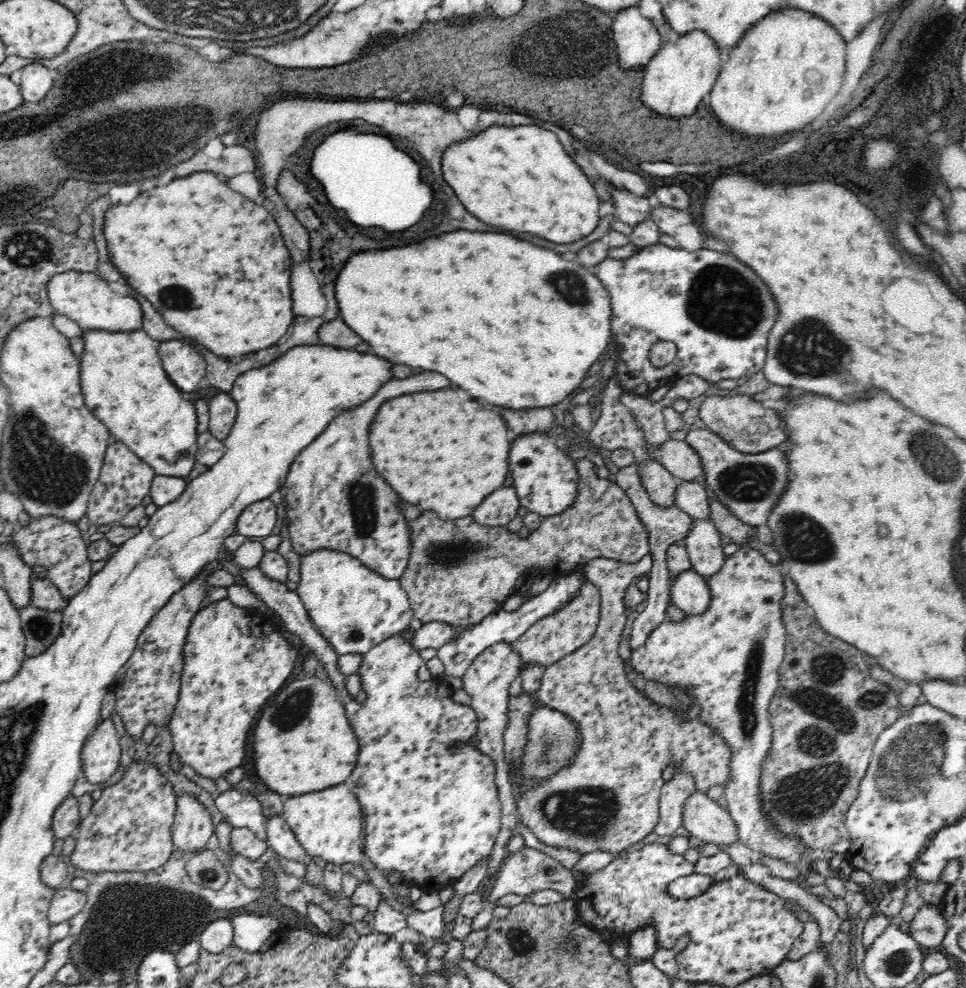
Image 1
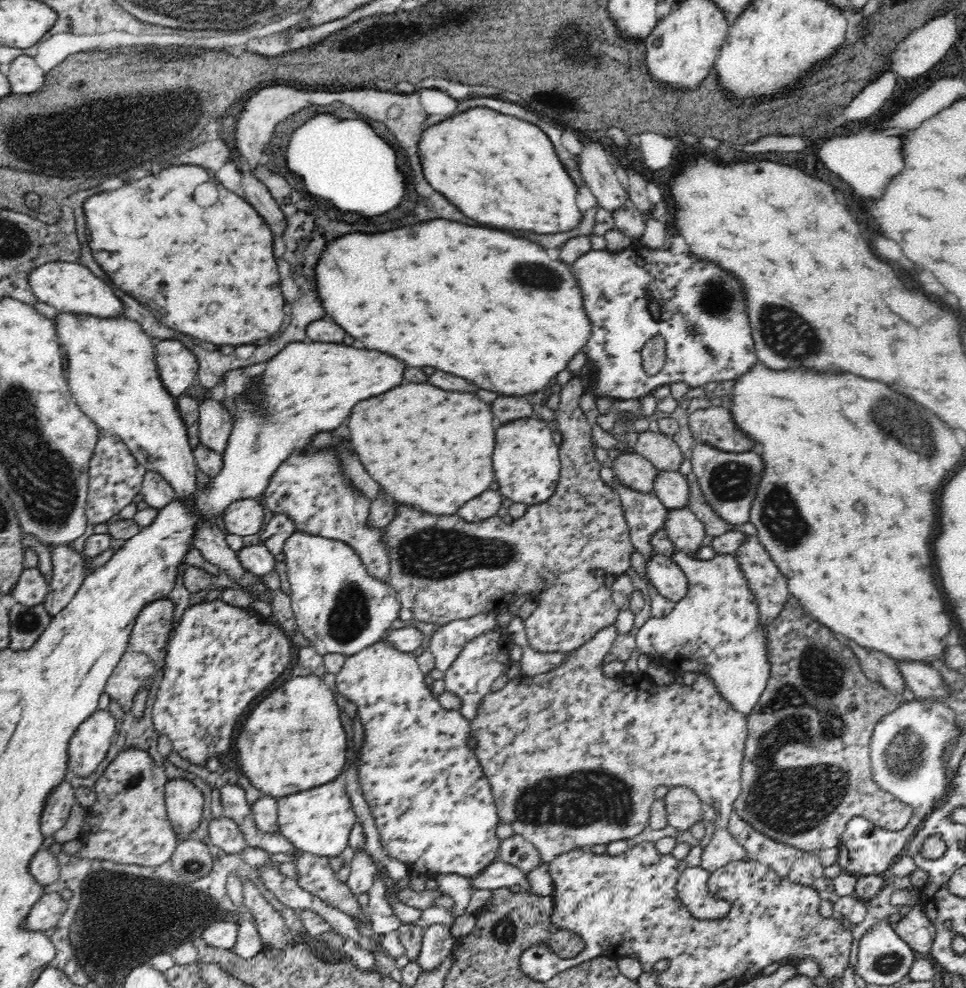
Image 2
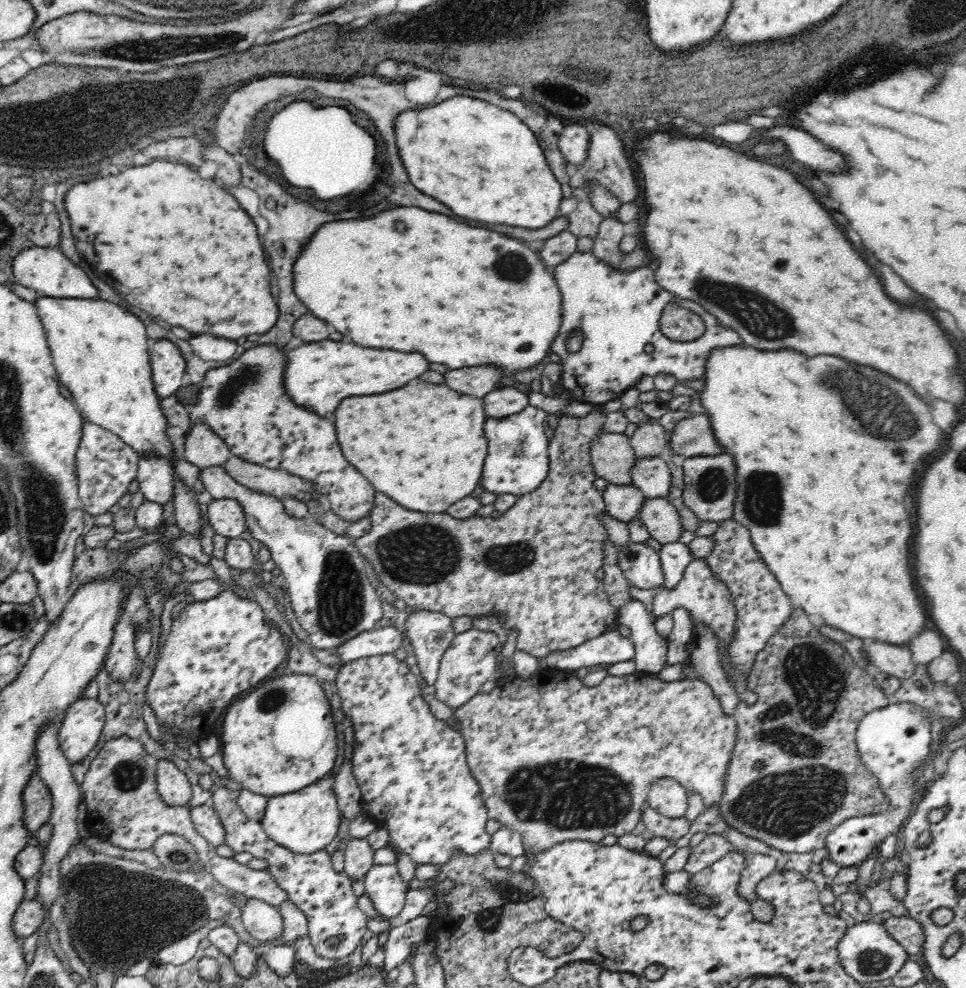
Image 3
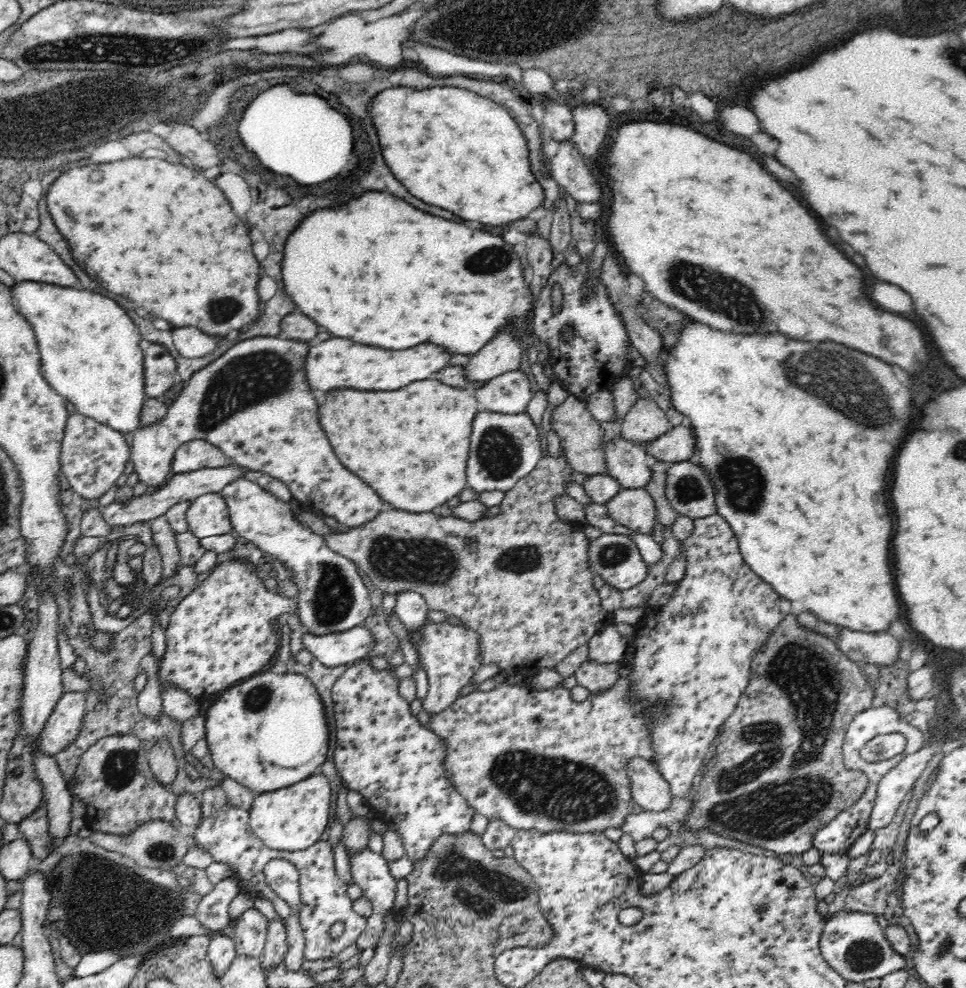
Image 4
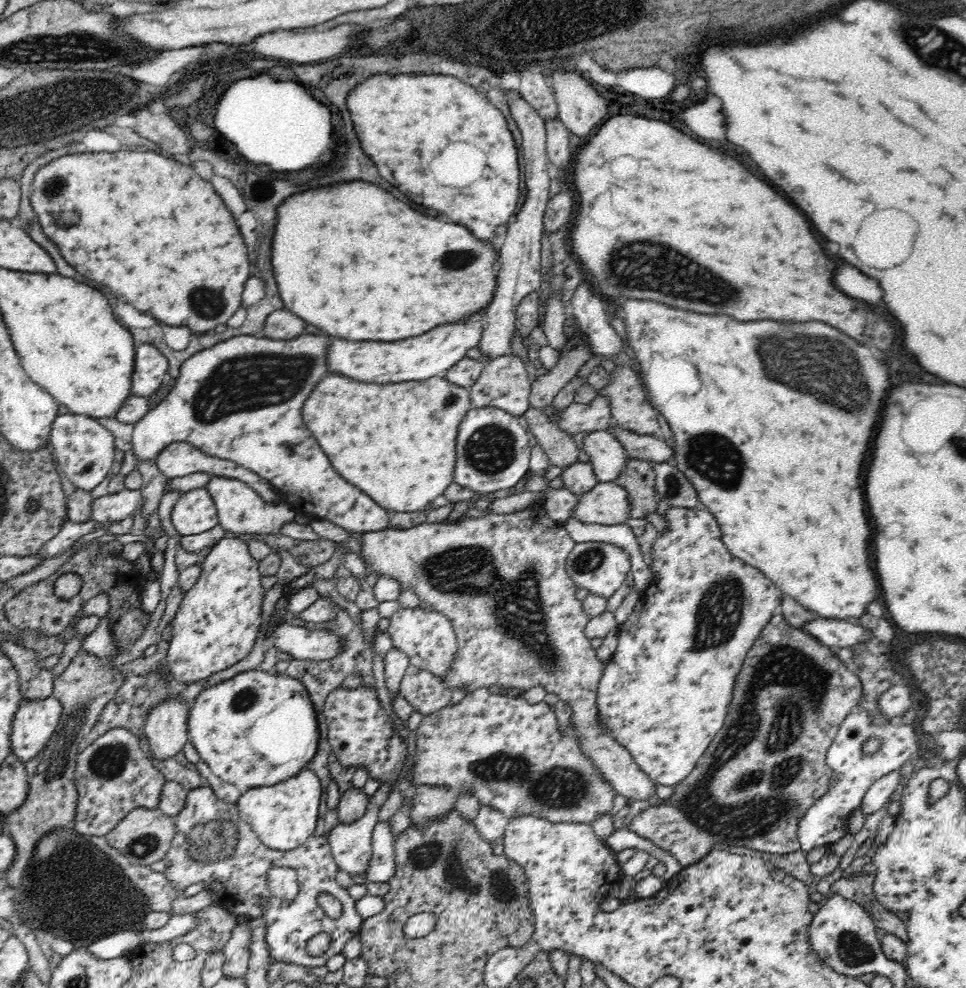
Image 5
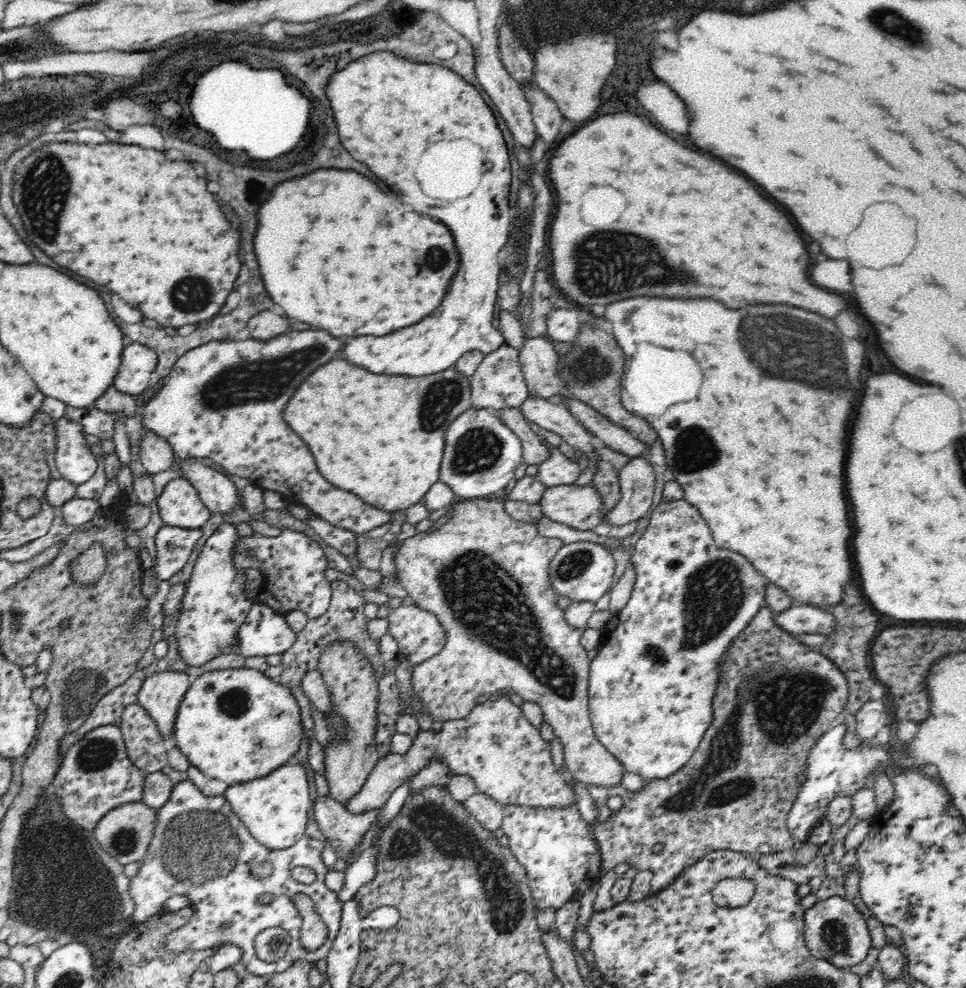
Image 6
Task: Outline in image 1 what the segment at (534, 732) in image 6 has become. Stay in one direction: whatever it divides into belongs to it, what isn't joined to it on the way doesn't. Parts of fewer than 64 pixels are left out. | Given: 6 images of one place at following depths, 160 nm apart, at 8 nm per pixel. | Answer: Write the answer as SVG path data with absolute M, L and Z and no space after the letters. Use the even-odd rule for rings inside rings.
M649 554L643 556L634 564L628 564L608 558L595 558L589 560L583 565L581 568L586 576L586 580L595 582L597 588L600 589L601 594L600 602L602 608L596 632L593 634L590 642L587 642L584 646L581 646L574 652L563 656L558 662L554 662L554 664L547 666L539 680L539 686L536 692L530 692L530 694L528 694L525 690L521 690L517 695L508 694L508 712L506 712L508 713L508 722L506 722L506 728L504 728L504 734L502 734L504 742L504 763L506 763L508 767L508 776L513 775L513 778L509 778L510 785L512 786L516 783L519 788L518 794L514 795L518 822L521 822L521 824L524 824L524 826L529 828L532 834L534 834L542 844L556 846L556 848L570 848L570 850L576 849L578 852L583 852L584 855L588 854L588 852L594 852L594 850L606 850L606 852L618 852L621 854L624 848L628 848L628 846L632 846L632 844L636 844L645 836L648 836L648 834L654 830L656 824L658 824L659 796L663 785L662 774L664 774L664 770L666 770L669 765L673 767L674 773L688 773L688 775L694 779L696 790L704 794L706 794L710 788L717 785L721 787L724 785L722 788L725 788L727 782L731 779L733 749L728 743L726 743L726 741L724 741L724 739L722 739L721 734L717 732L715 728L712 728L707 724L707 722L701 720L699 714L688 719L689 705L687 702L677 701L676 704L672 706L665 706L652 701L650 697L647 697L644 694L644 692L641 692L630 683L630 680L628 680L628 676L626 675L626 670L624 670L624 664L618 657L618 646L620 646L620 641L622 640L622 632L627 617L624 615L626 609L623 604L624 590L630 586L630 582L632 582L636 576L640 576L640 574L644 574L644 572L648 573L651 566L652 559L650 559ZM540 707L548 707L552 710L564 713L564 715L568 717L568 720L576 725L579 744L577 745L576 750L574 750L572 758L570 758L562 768L558 768L558 770L552 772L550 776L544 776L544 778L533 778L533 776L525 776L525 774L523 774L523 756L525 755L526 746L528 746L528 742L530 742L528 726L530 717L532 716L532 713Z

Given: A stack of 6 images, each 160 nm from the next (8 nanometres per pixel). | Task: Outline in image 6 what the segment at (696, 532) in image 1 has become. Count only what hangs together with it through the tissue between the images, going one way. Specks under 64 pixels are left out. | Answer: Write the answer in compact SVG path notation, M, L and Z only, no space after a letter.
M559 485L547 487L539 503L542 516L580 531L602 523L602 498L594 486Z

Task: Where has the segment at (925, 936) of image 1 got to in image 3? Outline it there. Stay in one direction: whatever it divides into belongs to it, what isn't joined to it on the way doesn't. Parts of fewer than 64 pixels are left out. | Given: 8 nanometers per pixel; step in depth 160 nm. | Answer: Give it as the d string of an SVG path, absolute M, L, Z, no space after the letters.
M906 915L904 917L890 917L882 921L890 937L896 939L909 956L916 955L923 950L924 931L918 921Z

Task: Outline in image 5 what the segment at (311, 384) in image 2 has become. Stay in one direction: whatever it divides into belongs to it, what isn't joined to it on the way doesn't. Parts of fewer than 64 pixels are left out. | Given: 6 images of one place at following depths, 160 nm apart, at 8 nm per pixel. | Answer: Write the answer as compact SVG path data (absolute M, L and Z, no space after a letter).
M480 308L477 312L472 312L468 318L456 320L456 324L442 324L444 328L430 330L424 334L420 340L406 340L406 342L348 342L348 340L334 340L328 348L328 364L330 372L350 376L354 380L364 380L364 382L378 382L378 384L388 384L388 382L406 382L406 380L426 380L432 377L444 377L445 372L450 370L460 359L466 357L466 352L470 348L479 346L484 327L486 308Z

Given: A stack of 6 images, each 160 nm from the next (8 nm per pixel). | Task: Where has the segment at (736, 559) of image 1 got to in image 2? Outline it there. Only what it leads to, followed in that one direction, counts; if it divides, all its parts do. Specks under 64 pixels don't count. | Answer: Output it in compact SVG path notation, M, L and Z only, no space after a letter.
M674 548L674 552L670 554L670 559L682 569L686 579L688 579L688 590L686 590L686 597L682 598L678 603L676 603L674 610L663 617L650 617L645 624L638 630L636 635L636 648L642 654L651 657L656 662L662 662L662 664L671 667L671 669L676 670L691 670L692 672L698 672L698 674L708 675L716 685L718 692L736 709L738 712L748 713L758 702L760 694L764 692L766 688L766 682L768 682L768 676L770 676L770 663L768 663L768 657L766 657L766 632L767 629L762 629L760 621L758 621L758 606L755 602L755 596L752 595L752 591L748 589L746 585L746 577L740 573L740 567L736 563L736 557L730 554L715 555L714 557L706 560L694 559L687 555L682 550L677 550Z

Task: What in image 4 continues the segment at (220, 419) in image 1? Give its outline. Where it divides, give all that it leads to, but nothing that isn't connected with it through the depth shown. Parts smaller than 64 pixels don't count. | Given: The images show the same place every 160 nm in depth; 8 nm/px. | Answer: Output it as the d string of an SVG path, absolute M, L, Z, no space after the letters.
M192 439L185 442L173 455L171 470L174 475L201 469L238 466L233 458L226 456L222 450L204 439Z

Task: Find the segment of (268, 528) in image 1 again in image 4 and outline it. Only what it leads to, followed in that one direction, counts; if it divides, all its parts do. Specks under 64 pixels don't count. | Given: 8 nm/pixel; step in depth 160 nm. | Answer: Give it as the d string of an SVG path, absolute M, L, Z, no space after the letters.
M209 493L196 498L186 510L188 532L199 540L205 537L232 534L226 502L218 493Z

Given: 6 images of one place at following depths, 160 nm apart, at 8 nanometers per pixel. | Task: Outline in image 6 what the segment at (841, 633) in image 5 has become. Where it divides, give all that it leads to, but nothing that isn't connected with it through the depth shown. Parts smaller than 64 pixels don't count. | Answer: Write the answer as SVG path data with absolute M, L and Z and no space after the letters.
M792 604L790 609L772 614L778 627L789 634L828 634L836 628L834 615L814 605Z

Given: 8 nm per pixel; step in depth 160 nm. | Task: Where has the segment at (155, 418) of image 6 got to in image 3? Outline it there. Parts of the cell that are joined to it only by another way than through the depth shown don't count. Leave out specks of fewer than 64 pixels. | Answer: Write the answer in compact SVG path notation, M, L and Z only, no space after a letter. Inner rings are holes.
M258 344L246 348L236 359L204 374L199 387L190 393L188 419L190 430L196 425L206 425L216 437L220 437L231 456L246 462L264 466L270 470L284 470L287 474L313 485L316 497L325 503L328 510L342 520L356 522L368 517L374 508L376 490L366 478L344 460L340 444L336 440L334 424L318 414L312 414L298 406L285 392L285 368L287 352L277 344ZM173 445L172 454L140 454L138 458L137 480L140 483L140 492L146 500L163 505L166 503L175 490L175 474L173 473L176 463Z

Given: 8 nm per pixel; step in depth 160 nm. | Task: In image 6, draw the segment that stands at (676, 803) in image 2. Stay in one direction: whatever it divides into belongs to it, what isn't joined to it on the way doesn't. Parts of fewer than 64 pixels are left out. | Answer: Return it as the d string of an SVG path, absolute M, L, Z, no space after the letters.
M511 483L503 490L500 490L498 494L492 496L454 500L448 507L440 510L438 513L438 515L447 516L446 522L438 530L434 530L434 532L420 532L420 534L416 534L400 544L400 549L395 558L396 575L401 582L402 588L407 592L408 600L421 610L426 610L438 617L438 621L440 621L440 624L446 631L446 644L432 658L420 662L420 664L412 664L412 678L410 678L412 694L410 694L409 700L401 700L399 698L399 715L412 715L417 720L416 716L428 711L428 717L432 719L432 722L442 721L445 723L446 721L456 721L464 718L472 710L472 707L478 704L478 696L488 696L489 694L494 694L494 692L510 690L521 696L522 703L530 702L540 706L540 709L542 709L542 722L545 722L552 728L554 735L562 744L565 760L564 768L568 769L568 773L572 775L572 778L586 784L596 784L596 786L616 786L616 784L620 784L620 778L622 778L625 770L622 769L620 761L598 742L592 728L587 695L590 660L587 659L587 650L580 644L582 630L566 623L566 619L564 619L565 610L558 608L558 595L554 593L554 589L550 587L550 581L548 581L548 564L550 564L552 556L562 546L565 546L565 543L558 538L540 536L537 530L537 522L534 522L534 524L518 522L508 516L508 513L505 513L505 502L508 502L508 500L504 500L503 497L512 494L512 489L513 485Z

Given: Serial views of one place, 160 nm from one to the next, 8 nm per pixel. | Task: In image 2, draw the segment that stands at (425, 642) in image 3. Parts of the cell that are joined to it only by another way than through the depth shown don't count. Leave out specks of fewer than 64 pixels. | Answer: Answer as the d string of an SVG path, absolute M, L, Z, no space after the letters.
M484 613L472 618L450 620L446 624L438 624L428 638L428 650L434 657L434 669L445 671L458 656L460 650L468 640L494 630L496 624L495 614Z

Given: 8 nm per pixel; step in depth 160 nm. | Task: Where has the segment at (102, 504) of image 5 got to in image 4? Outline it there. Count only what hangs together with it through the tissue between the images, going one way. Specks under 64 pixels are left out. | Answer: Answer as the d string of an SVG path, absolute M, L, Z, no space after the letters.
M238 465L228 466L228 468L194 470L190 473L173 475L169 482L166 482L155 492L136 497L133 496L133 498L130 498L124 503L120 503L119 501L112 502L110 505L102 508L101 512L104 520L111 528L134 524L134 522L152 520L158 516L164 515L170 507L176 504L185 501L192 502L204 494L220 493L228 484L240 479L242 470L243 468Z

